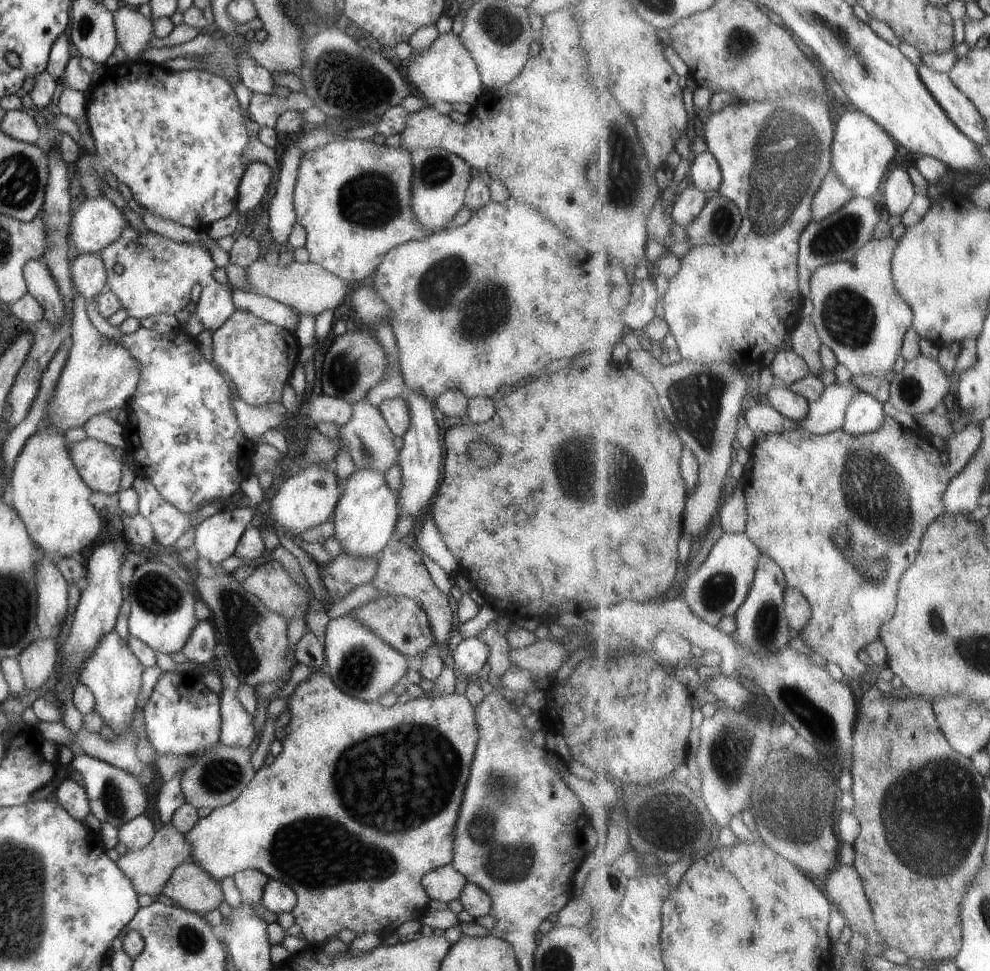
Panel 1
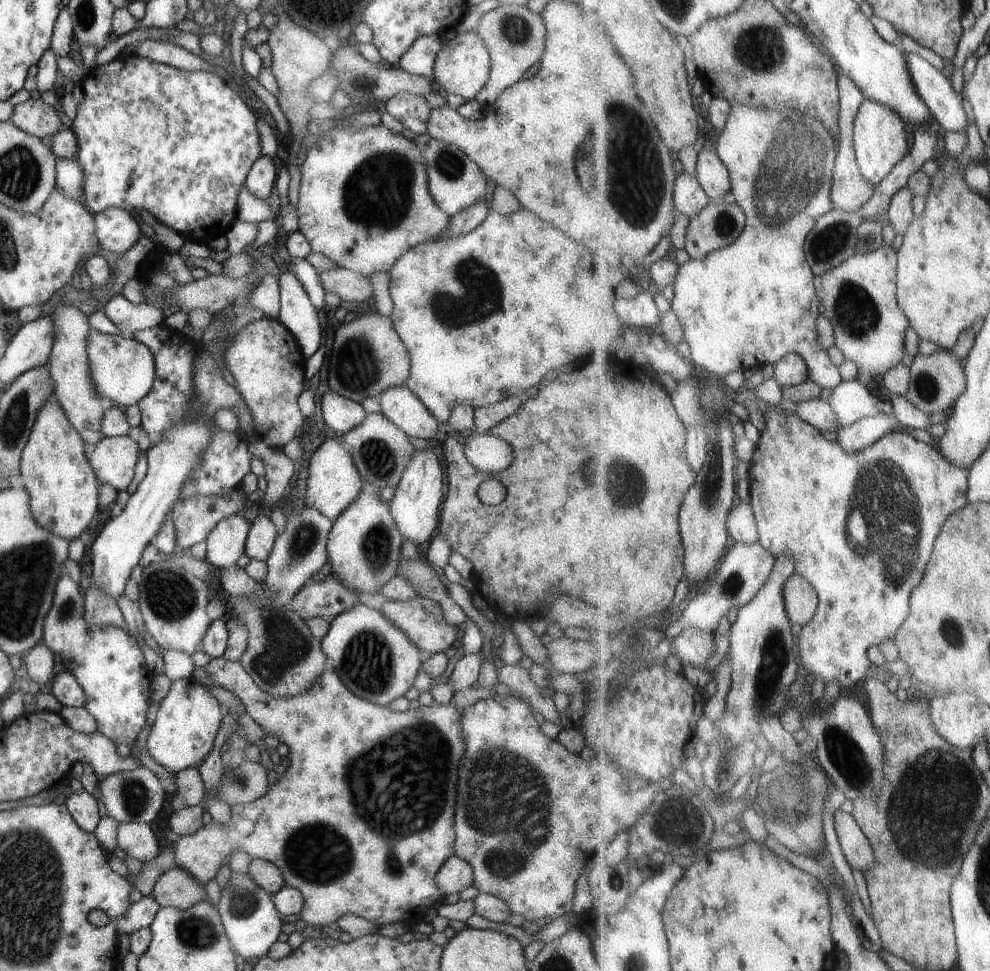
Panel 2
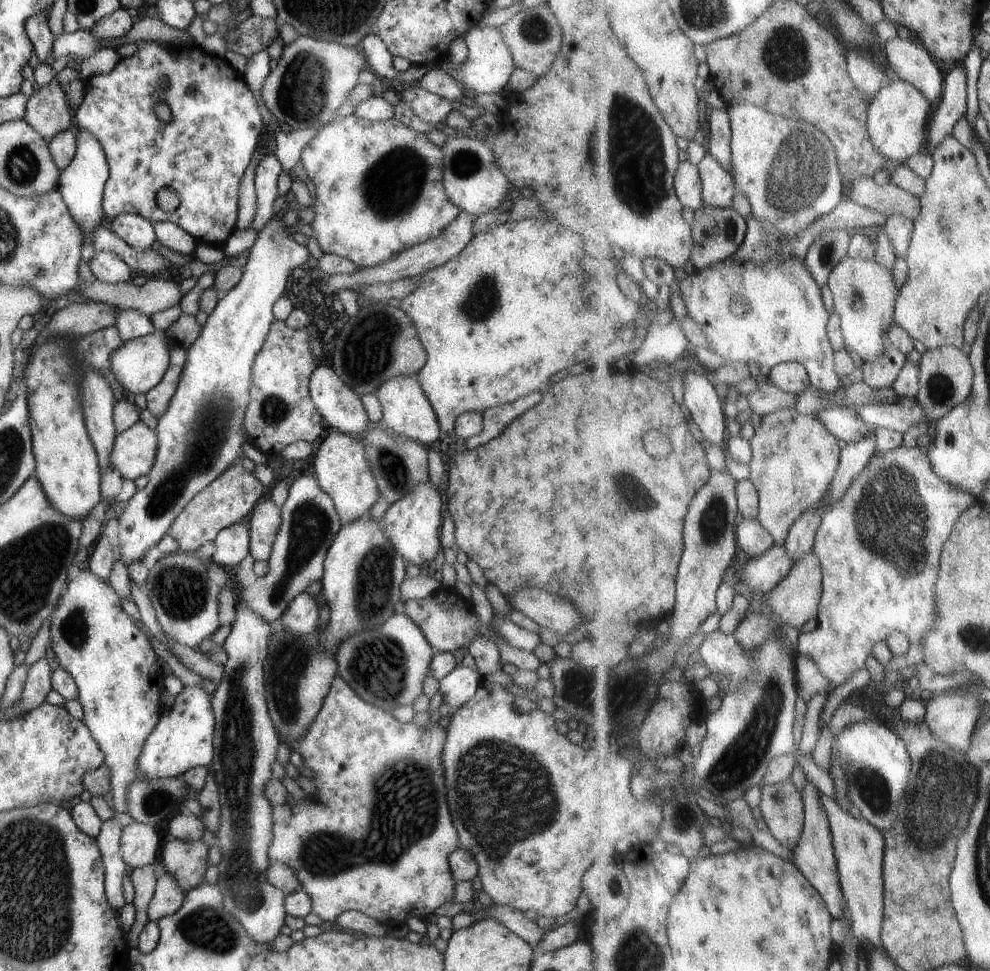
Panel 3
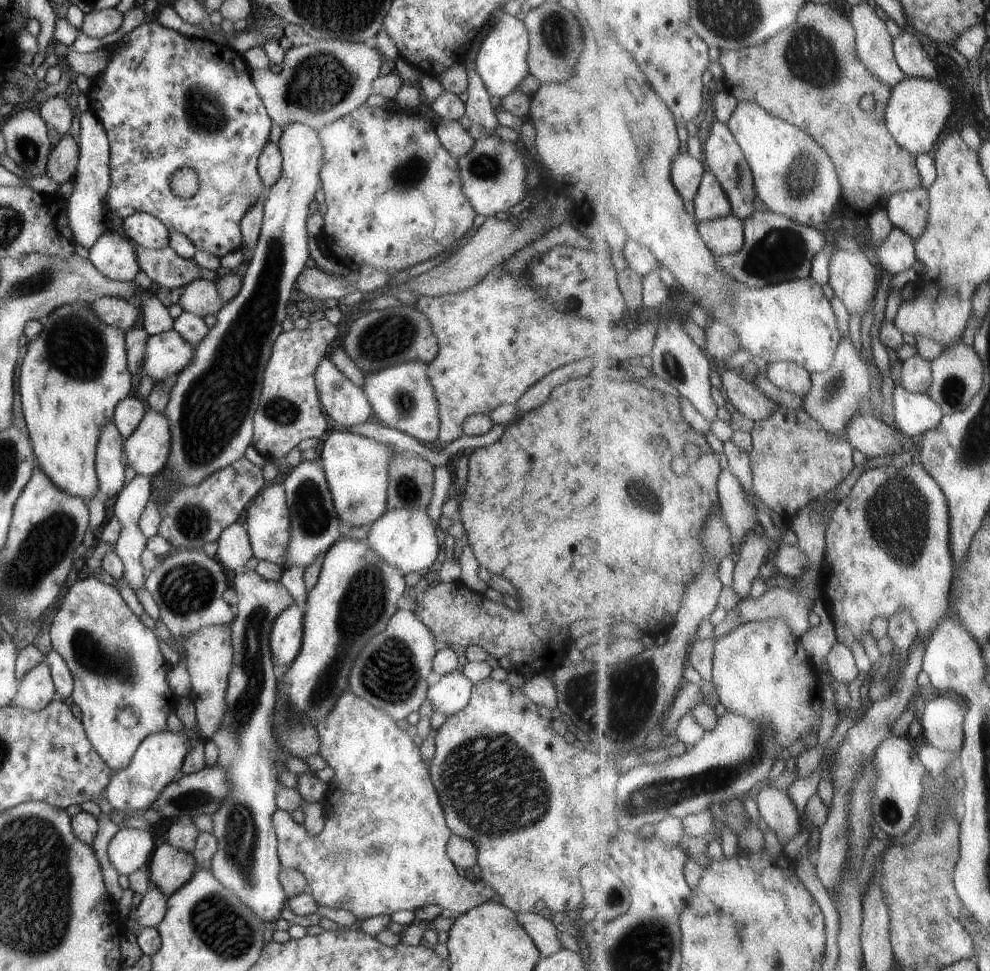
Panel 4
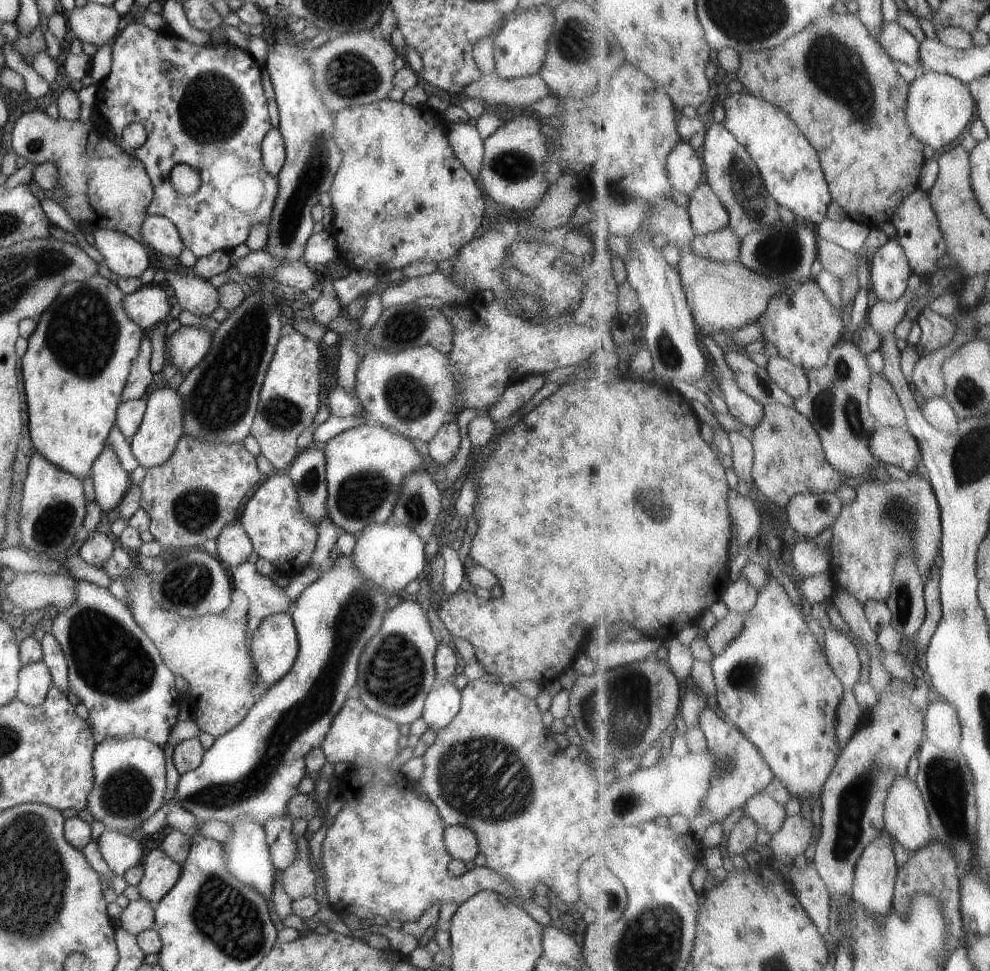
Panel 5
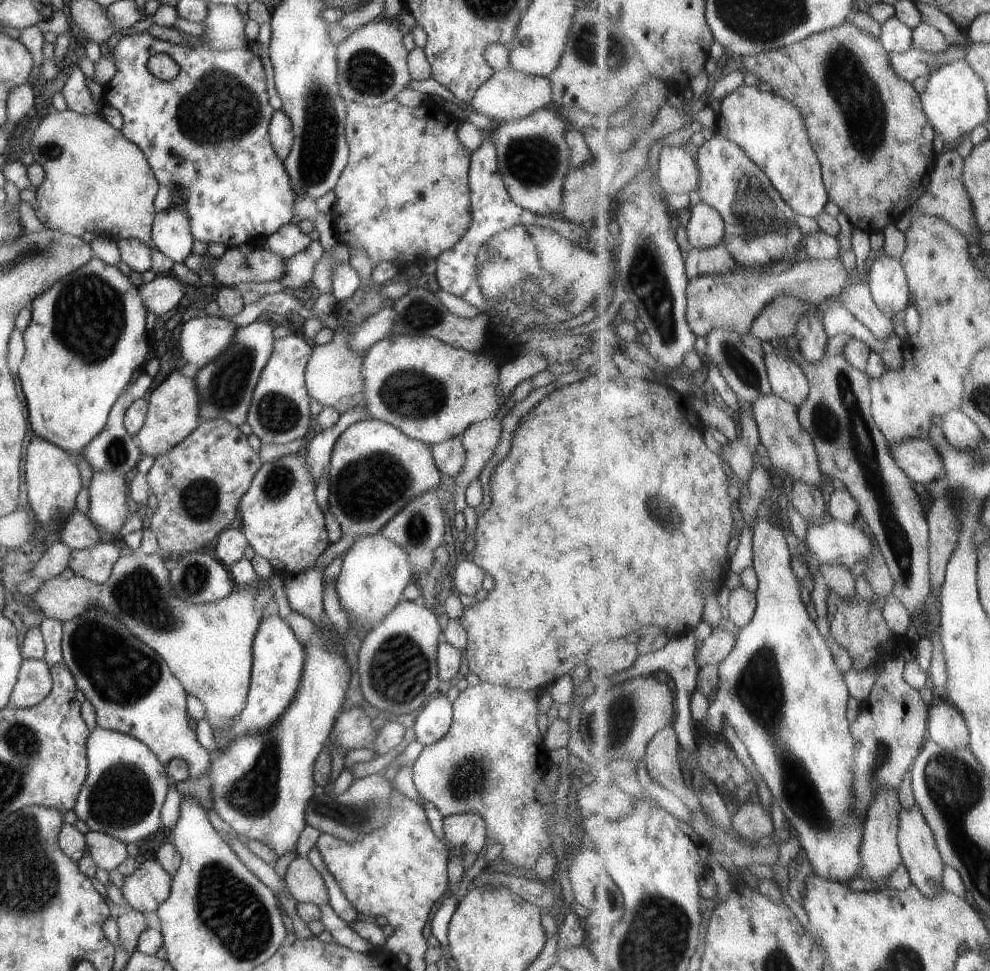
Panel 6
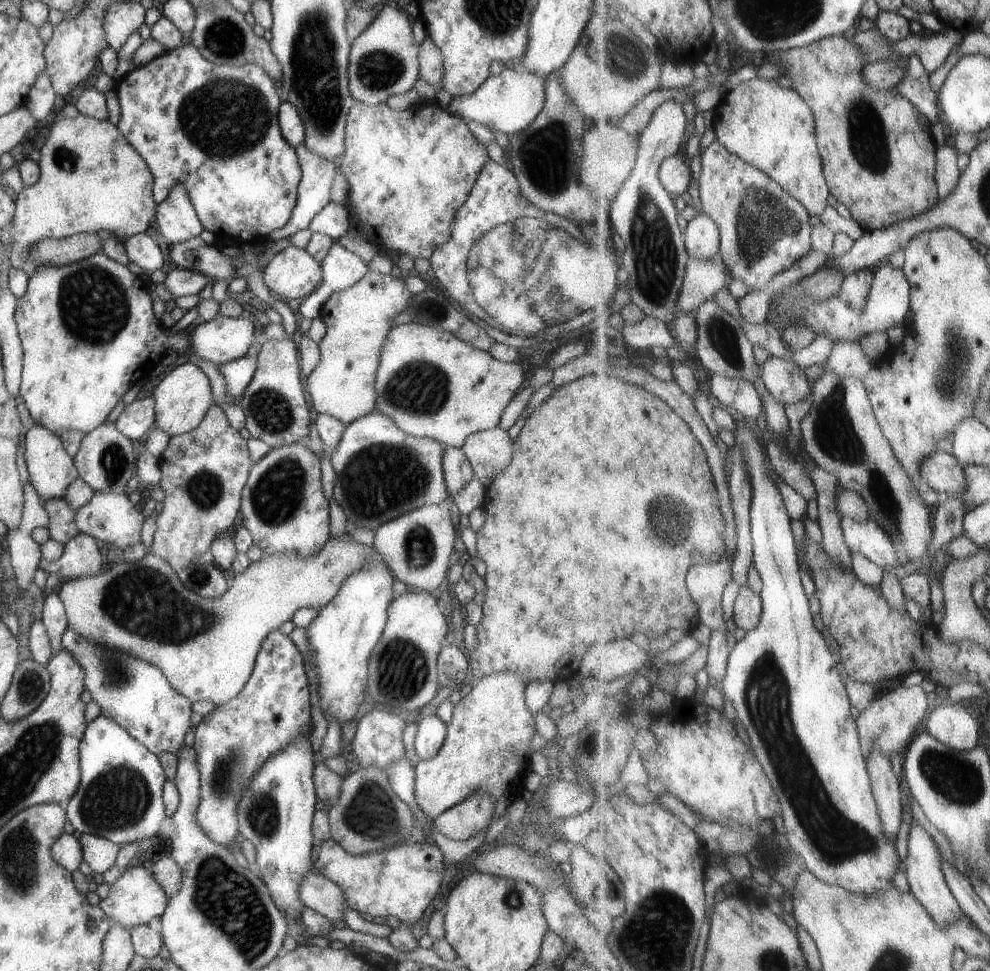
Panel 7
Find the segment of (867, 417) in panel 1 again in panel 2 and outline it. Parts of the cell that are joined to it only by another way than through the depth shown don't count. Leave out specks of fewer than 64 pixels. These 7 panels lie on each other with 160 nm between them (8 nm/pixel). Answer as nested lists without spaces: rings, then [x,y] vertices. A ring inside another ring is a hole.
[[[887,414],[861,418],[851,427],[838,430],[837,439],[847,452],[857,454],[879,442],[889,432],[895,431],[899,423],[895,416],[887,416]]]

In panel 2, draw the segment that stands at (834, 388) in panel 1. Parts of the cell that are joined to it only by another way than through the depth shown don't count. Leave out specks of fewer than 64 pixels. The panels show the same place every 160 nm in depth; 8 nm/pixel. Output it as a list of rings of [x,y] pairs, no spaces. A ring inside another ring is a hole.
[[[859,377],[851,381],[844,381],[833,390],[831,397],[826,400],[830,402],[837,414],[837,420],[839,420],[837,431],[851,427],[861,418],[879,416],[879,414],[895,416],[893,404],[885,402],[877,396],[871,396],[865,385],[865,382],[862,382]]]

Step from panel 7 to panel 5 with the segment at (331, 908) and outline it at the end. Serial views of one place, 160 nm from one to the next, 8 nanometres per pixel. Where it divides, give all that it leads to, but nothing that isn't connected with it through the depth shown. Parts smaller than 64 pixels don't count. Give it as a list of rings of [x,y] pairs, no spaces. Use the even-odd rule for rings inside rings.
[[[301,836],[295,840],[296,857],[281,873],[281,886],[294,901],[311,897],[315,890],[315,873],[309,867],[308,840]]]

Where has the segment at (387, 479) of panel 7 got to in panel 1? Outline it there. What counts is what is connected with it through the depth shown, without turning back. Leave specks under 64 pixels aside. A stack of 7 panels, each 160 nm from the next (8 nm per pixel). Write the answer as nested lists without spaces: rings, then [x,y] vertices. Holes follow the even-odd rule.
[[[312,464],[286,477],[273,498],[269,500],[269,515],[264,519],[273,520],[275,526],[281,526],[283,532],[297,539],[300,532],[306,528],[317,526],[331,518],[338,497],[337,476],[332,464]]]

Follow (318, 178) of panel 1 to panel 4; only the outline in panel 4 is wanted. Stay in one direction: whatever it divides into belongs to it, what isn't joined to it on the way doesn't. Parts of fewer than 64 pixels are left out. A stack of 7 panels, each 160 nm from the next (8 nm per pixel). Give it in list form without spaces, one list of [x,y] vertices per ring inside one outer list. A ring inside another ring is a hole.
[[[364,104],[317,131],[317,138],[319,138],[321,150],[323,150],[323,162],[321,162],[321,168],[319,168],[318,178],[327,205],[321,232],[327,236],[327,242],[329,242],[328,255],[341,263],[347,270],[369,266],[376,270],[398,272],[437,256],[447,249],[450,244],[454,244],[459,236],[468,235],[474,229],[478,217],[468,204],[467,198],[463,198],[463,194],[459,190],[459,170],[456,158],[439,143],[434,128],[431,122],[428,123],[414,112],[386,111],[381,107],[370,108]]]

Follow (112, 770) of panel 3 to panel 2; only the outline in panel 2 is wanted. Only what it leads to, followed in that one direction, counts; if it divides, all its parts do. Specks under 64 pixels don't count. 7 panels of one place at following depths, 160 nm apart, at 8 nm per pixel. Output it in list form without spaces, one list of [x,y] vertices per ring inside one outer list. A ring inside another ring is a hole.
[[[64,572],[60,578],[55,580],[53,586],[53,597],[51,606],[43,618],[42,636],[40,641],[47,646],[51,652],[57,652],[63,658],[66,672],[69,673],[77,685],[83,690],[86,702],[85,710],[93,716],[97,731],[100,735],[105,736],[114,744],[126,744],[130,748],[136,742],[143,724],[145,724],[145,715],[147,711],[147,700],[149,700],[149,684],[154,678],[154,673],[149,670],[145,664],[143,654],[136,643],[136,640],[121,628],[107,625],[95,626],[89,628],[83,623],[83,600],[78,585],[70,580]]]

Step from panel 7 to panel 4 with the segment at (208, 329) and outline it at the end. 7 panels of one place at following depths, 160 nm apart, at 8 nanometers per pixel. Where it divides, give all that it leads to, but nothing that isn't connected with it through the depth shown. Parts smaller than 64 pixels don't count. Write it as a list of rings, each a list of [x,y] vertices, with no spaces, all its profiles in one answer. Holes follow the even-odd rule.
[[[173,329],[147,336],[143,360],[139,362],[139,378],[148,376],[154,383],[178,374],[191,362],[193,349]]]

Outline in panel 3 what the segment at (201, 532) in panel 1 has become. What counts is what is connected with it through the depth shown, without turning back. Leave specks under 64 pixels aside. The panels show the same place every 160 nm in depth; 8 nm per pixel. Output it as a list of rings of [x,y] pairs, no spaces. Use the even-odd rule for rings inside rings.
[[[232,523],[223,528],[213,540],[215,551],[208,562],[216,563],[219,567],[231,571],[239,565],[248,552],[248,530],[243,524]]]

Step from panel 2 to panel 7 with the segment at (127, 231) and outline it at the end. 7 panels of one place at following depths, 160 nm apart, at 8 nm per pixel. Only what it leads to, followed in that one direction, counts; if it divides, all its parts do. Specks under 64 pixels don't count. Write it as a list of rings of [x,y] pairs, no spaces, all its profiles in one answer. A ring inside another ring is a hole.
[[[177,183],[170,188],[167,198],[156,205],[153,218],[153,227],[162,234],[167,244],[181,242],[196,237],[204,228],[199,222],[190,198],[187,196],[182,184]]]

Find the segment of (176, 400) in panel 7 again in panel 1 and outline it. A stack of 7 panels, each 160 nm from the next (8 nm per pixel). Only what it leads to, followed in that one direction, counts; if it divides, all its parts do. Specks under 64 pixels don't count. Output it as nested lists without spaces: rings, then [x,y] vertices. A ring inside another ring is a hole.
[[[91,437],[67,445],[69,459],[79,473],[81,480],[90,488],[91,492],[104,492],[107,496],[119,491],[121,477],[120,451],[104,442]]]

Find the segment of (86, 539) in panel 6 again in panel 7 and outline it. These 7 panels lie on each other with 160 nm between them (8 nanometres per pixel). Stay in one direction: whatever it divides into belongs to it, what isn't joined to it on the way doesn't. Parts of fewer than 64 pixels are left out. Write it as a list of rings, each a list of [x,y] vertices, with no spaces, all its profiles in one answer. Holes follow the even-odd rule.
[[[61,497],[42,500],[41,504],[49,515],[47,525],[49,538],[64,545],[78,532],[73,522],[75,511]]]

